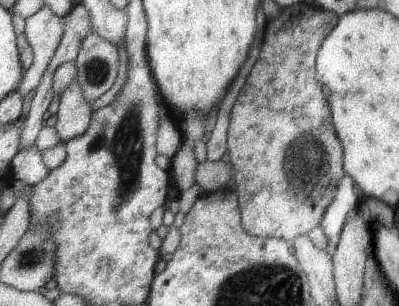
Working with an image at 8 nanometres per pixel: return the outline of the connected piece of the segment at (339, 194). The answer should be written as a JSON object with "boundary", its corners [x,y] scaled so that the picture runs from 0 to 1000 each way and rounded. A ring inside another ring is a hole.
{"boundary":[[[862,572],[862,582],[852,582],[832,667],[822,673],[820,696],[812,699],[810,722],[797,742],[794,755],[817,765],[817,778],[822,778],[822,804],[815,817],[827,824],[827,833],[840,820],[870,712],[882,690],[897,683],[902,657],[910,650],[892,641],[887,605],[887,585],[880,575]]]}

